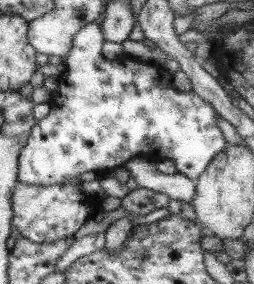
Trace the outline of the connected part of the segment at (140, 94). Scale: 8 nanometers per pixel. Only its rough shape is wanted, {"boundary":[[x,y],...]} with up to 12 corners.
{"boundary":[[101,24],[18,160],[52,187],[132,158],[196,181],[220,115],[164,67],[107,59]]}

